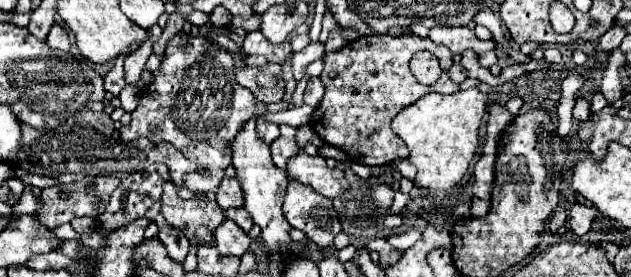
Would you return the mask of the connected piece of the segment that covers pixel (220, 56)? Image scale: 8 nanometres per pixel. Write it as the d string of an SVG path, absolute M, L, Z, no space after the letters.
M178 33L172 41L166 45L166 55L162 59L162 65L152 71L152 85L138 101L138 107L132 111L132 119L128 125L120 127L120 137L124 141L134 141L138 137L148 137L150 141L166 141L174 145L186 159L198 161L206 167L206 173L194 173L186 177L186 187L192 191L210 191L216 193L220 179L224 177L226 167L230 165L230 143L234 141L236 133L242 129L242 125L254 115L256 109L256 97L248 93L248 89L240 87L234 79L234 59L232 55L216 45L206 41L204 37L184 37Z

